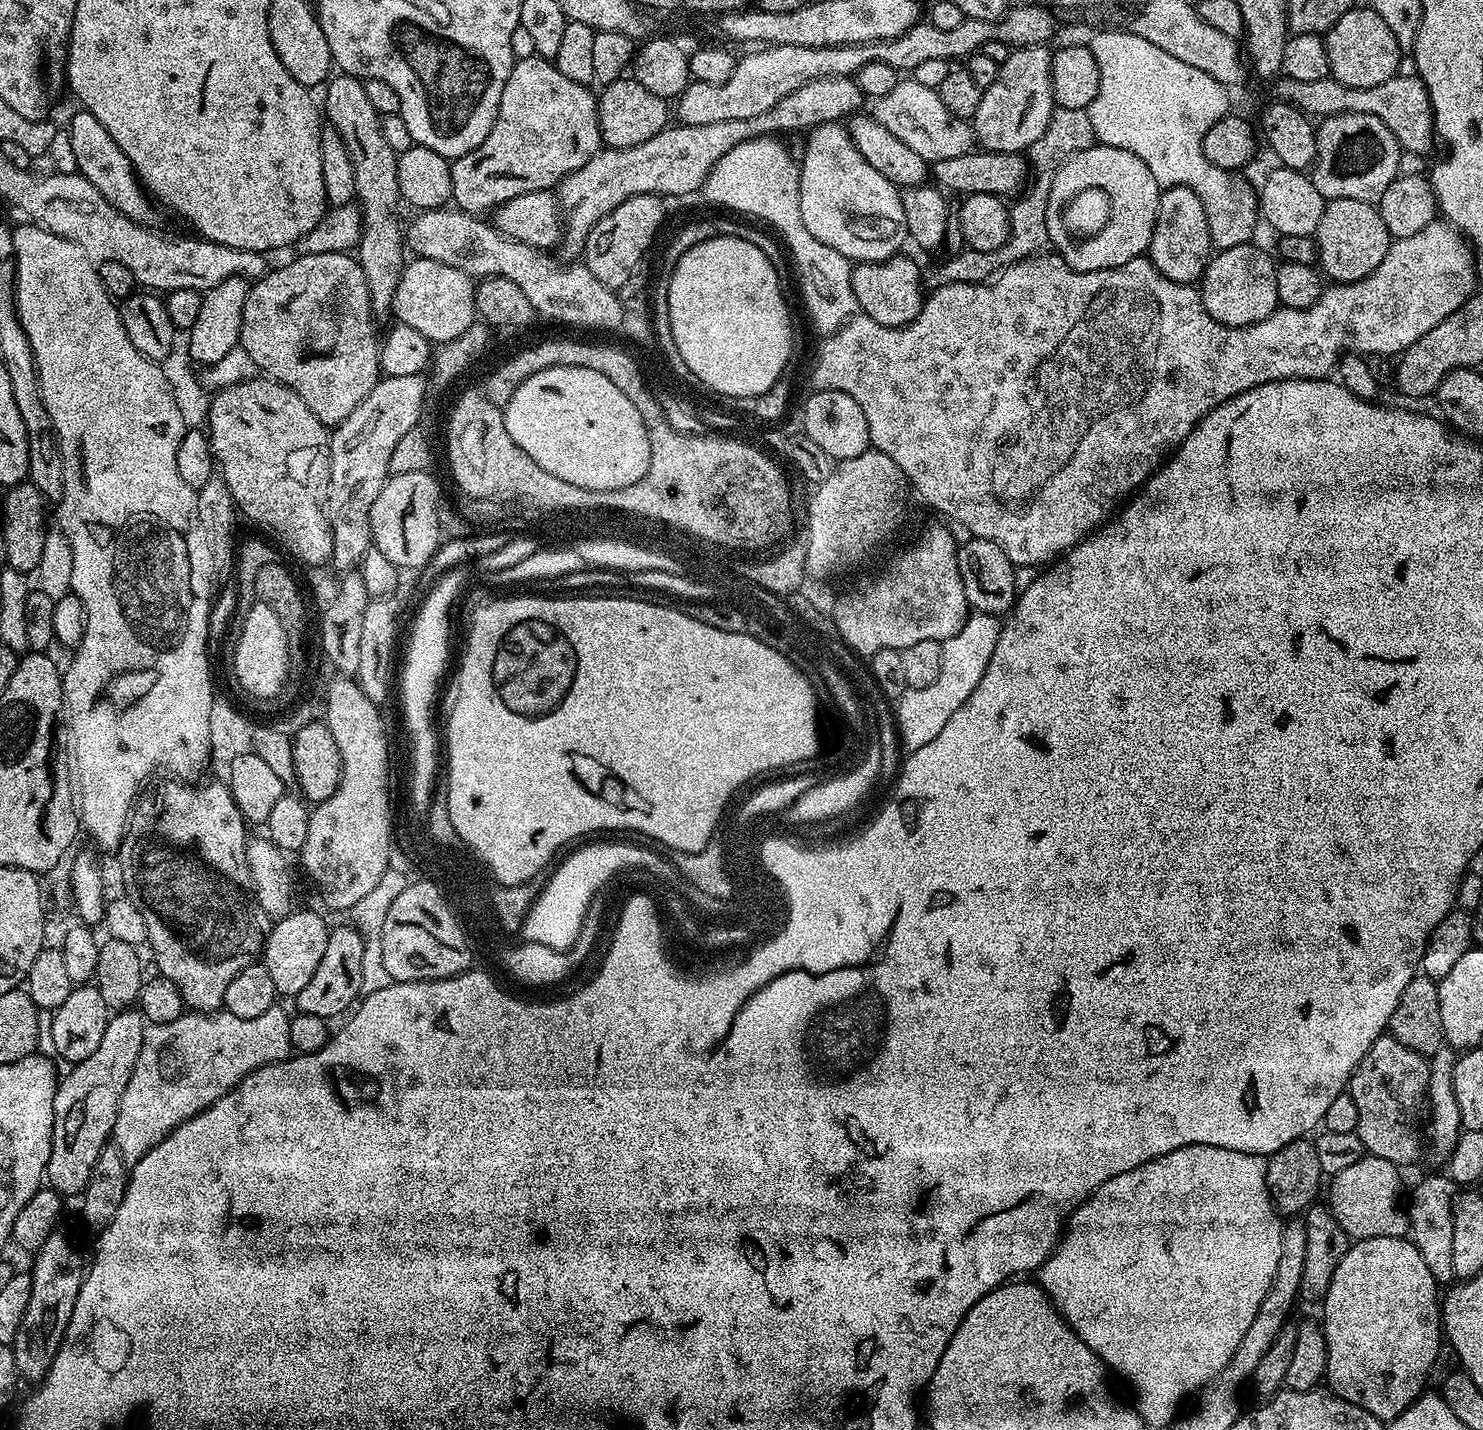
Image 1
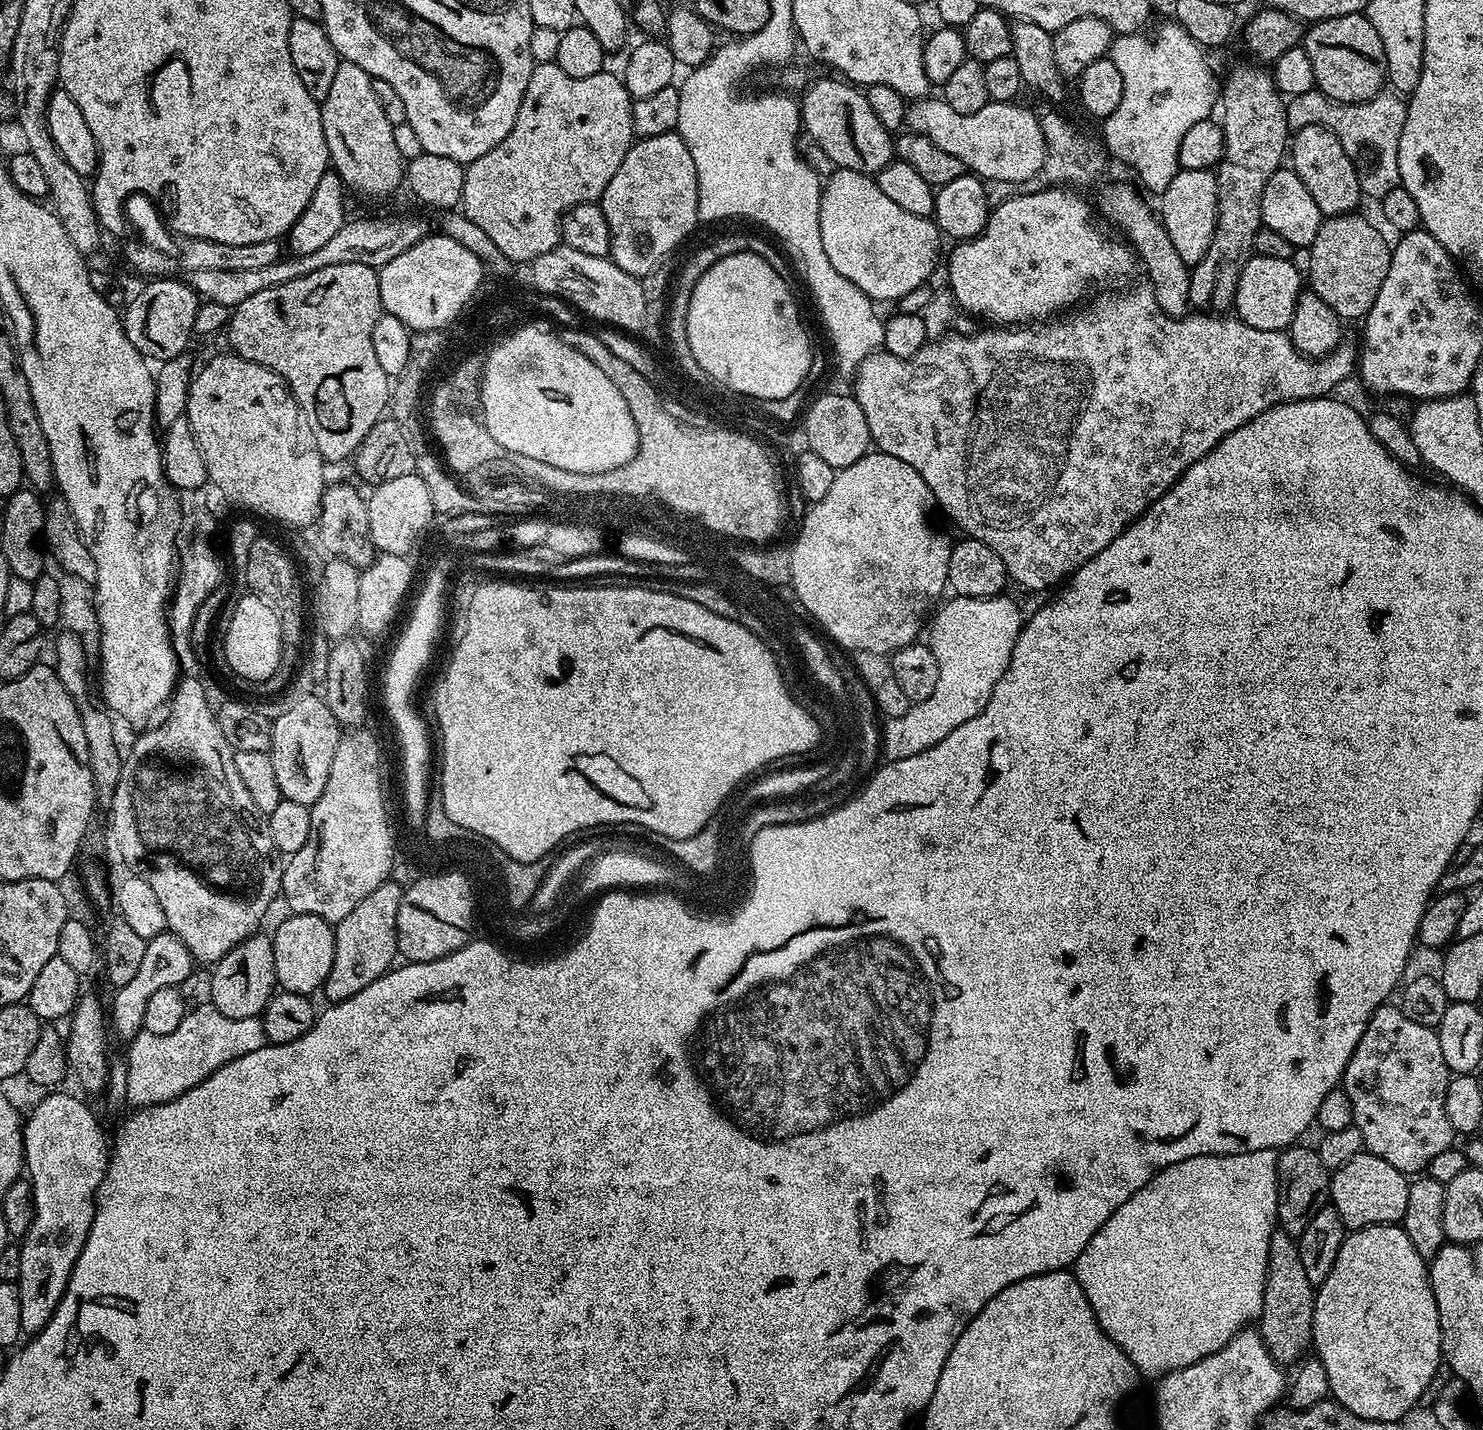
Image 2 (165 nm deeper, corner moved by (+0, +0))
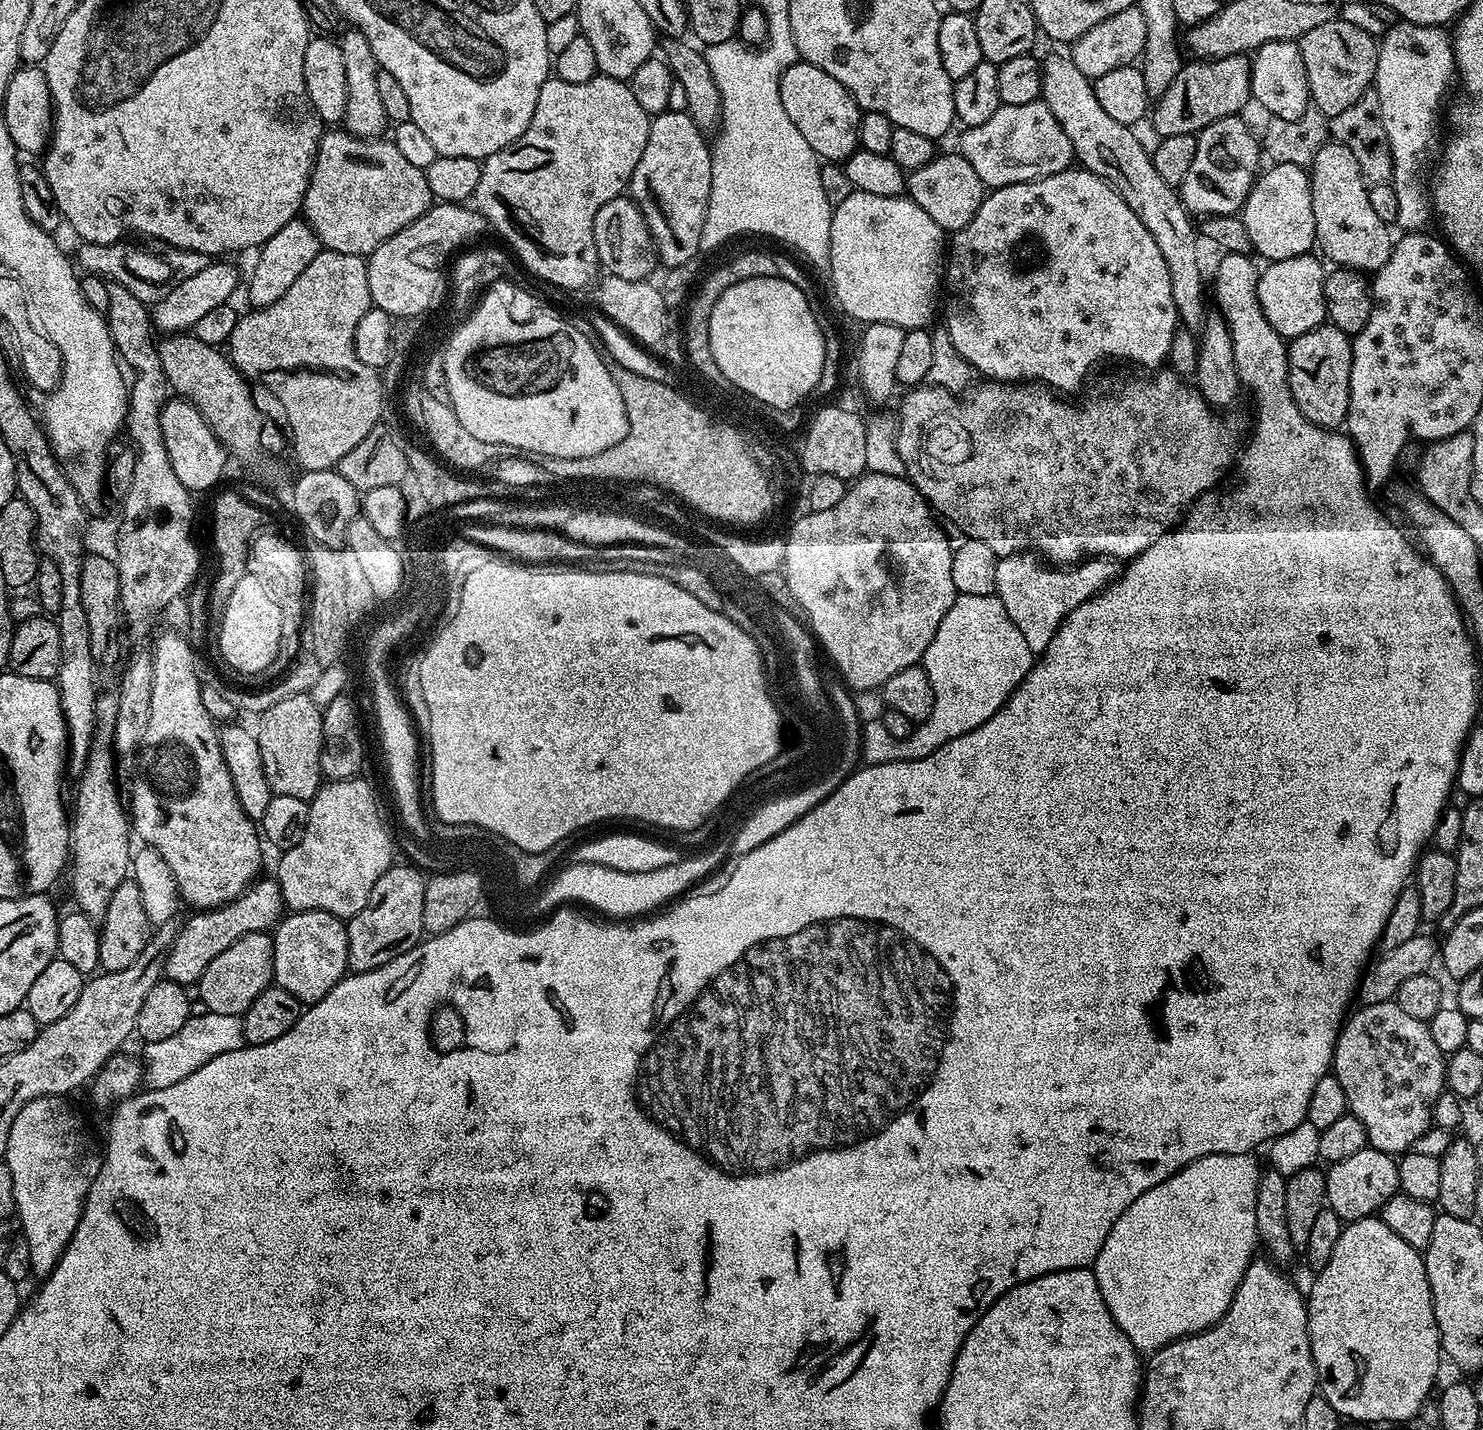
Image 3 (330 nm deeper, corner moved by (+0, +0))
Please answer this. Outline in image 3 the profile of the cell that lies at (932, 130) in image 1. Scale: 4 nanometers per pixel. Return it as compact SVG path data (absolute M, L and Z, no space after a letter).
M1042 99L1026 102L1026 106L1001 104L982 126L964 128L961 133L959 155L974 166L988 190L1040 180L1055 172L1065 172L1074 164L1070 138Z

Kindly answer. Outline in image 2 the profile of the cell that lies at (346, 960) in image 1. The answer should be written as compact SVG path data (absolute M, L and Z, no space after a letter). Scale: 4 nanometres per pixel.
M386 882L378 886L371 894L366 894L346 918L335 921L334 931L334 963L330 966L330 974L326 974L326 982L322 989L325 1001L335 1002L354 998L370 982L384 975L393 967L397 959L396 946L396 919L398 918L398 906L404 897L404 888L393 882Z

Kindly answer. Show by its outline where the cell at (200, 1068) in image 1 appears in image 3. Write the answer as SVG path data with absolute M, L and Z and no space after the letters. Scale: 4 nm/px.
M209 1012L202 1017L190 1017L186 1026L178 1030L170 1038L162 1038L162 1042L144 1044L143 1063L146 1065L146 1084L148 1088L165 1088L174 1086L174 1082L182 1082L182 1078L190 1078L210 1058L218 1058L218 1054L230 1054L230 1050L245 1047L244 1021L234 1014L214 1014Z

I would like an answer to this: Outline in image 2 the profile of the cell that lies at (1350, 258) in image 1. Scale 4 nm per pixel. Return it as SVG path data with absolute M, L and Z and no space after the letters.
M1360 214L1325 217L1308 248L1310 256L1306 278L1310 280L1309 289L1318 294L1343 321L1359 321L1368 315L1382 279L1386 278L1391 249L1391 243L1388 244L1383 234Z

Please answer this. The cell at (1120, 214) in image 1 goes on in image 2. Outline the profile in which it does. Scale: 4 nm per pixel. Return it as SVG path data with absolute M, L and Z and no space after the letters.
M1116 184L1108 192L1108 212L1116 219L1121 228L1123 239L1130 245L1133 253L1148 267L1147 279L1156 294L1160 309L1169 316L1181 317L1190 310L1188 291L1192 273L1190 266L1178 258L1178 250L1174 250L1174 242L1170 242L1170 234L1166 234L1157 213L1148 209L1148 204L1128 184Z

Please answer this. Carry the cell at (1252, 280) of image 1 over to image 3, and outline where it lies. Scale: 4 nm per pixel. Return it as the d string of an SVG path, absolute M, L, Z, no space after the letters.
M1305 254L1285 260L1274 260L1267 265L1268 269L1265 267L1260 273L1258 300L1262 302L1262 314L1266 318L1266 322L1270 322L1270 326L1274 326L1274 330L1278 330L1281 338L1301 336L1325 323L1328 315L1327 298L1324 297L1326 269L1324 270L1325 265L1319 259L1316 261L1314 257L1315 255Z

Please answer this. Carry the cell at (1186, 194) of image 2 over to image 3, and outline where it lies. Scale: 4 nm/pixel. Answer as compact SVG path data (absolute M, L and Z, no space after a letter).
M1239 115L1227 116L1210 126L1206 126L1196 136L1194 162L1186 178L1178 186L1180 200L1189 213L1197 217L1230 216L1243 209L1261 171L1262 144L1252 137L1248 124Z

